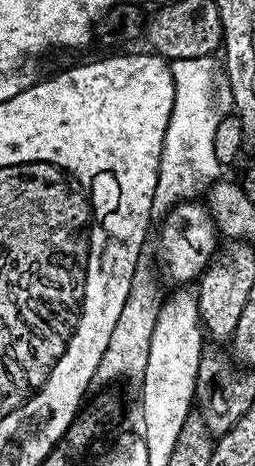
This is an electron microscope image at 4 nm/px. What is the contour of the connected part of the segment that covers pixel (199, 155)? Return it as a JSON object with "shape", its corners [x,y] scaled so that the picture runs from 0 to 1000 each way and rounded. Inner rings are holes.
{"shape":[[[839,120],[773,124],[694,124],[667,133],[667,161],[678,165],[678,236],[663,251],[663,268],[651,273],[647,303],[624,339],[616,363],[616,397],[592,433],[592,459],[608,466],[635,466],[722,433],[737,423],[765,423],[780,410],[780,393],[808,395],[816,388],[843,388],[863,382],[867,354],[843,335],[835,303],[847,294],[847,277],[867,251],[867,238],[831,230],[835,204],[843,200],[843,170],[851,165],[851,127]]]}

